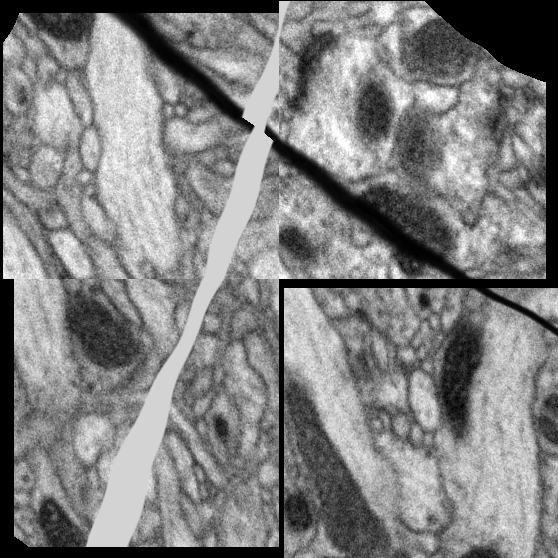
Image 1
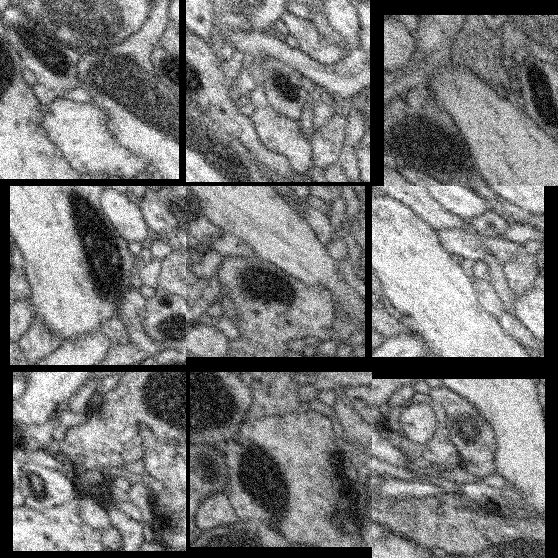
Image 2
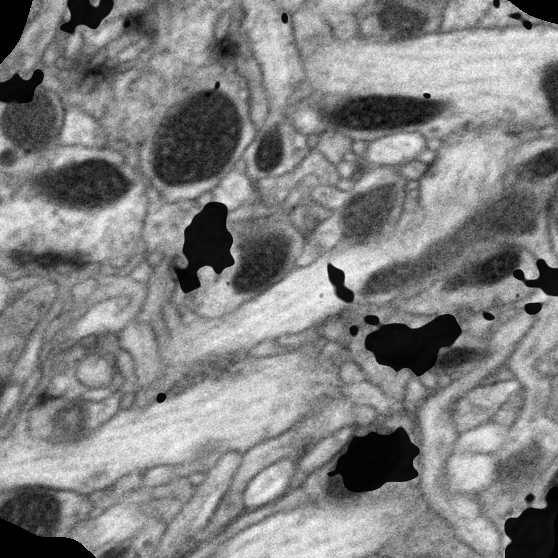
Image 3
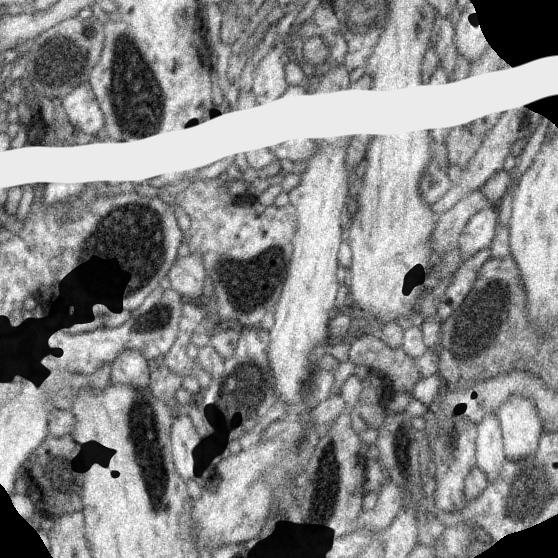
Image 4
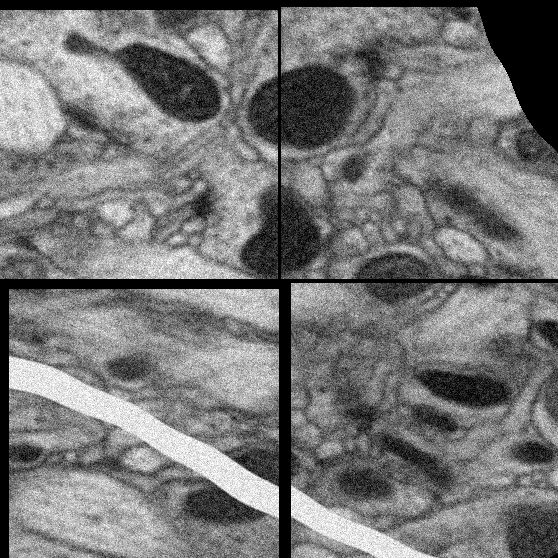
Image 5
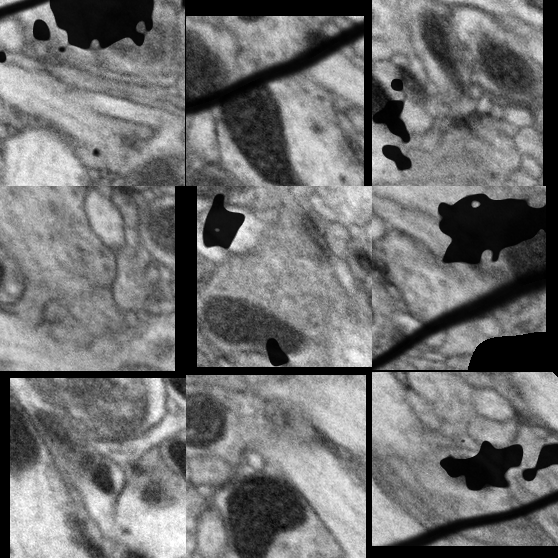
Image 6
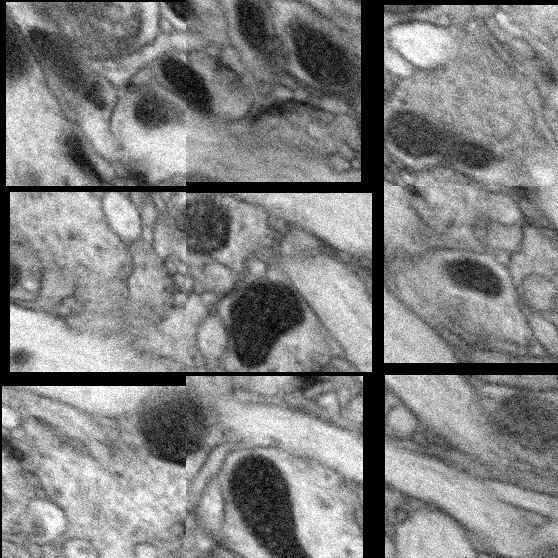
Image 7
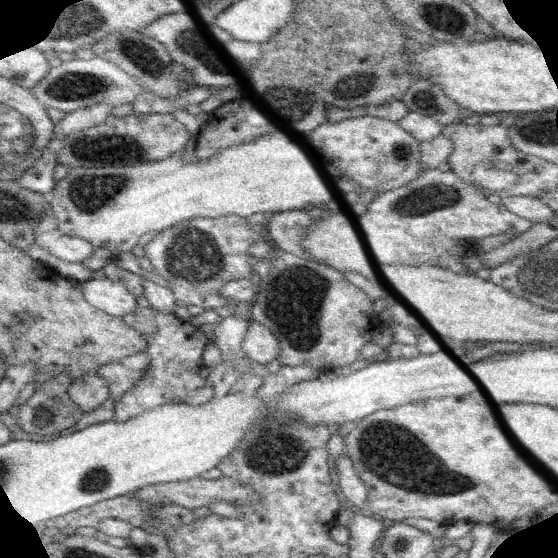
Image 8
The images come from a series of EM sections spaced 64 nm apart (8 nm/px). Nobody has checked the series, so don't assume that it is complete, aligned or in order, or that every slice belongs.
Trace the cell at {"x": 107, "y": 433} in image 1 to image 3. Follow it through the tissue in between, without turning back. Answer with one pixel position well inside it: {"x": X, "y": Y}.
{"x": 467, "y": 471}

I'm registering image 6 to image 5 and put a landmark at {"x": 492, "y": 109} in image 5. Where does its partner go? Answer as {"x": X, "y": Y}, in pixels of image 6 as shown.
{"x": 6, "y": 329}

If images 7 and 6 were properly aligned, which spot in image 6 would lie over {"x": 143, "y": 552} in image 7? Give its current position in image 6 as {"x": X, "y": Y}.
{"x": 490, "y": 326}

